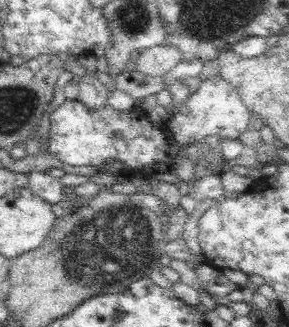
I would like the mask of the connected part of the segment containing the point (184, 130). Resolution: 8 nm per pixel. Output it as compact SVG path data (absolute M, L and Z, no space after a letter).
M220 75L207 76L207 79L200 83L197 92L184 100L173 120L168 122L168 130L176 143L183 147L200 143L206 136L213 134L218 134L221 138L235 139L249 129L251 113L235 86Z

